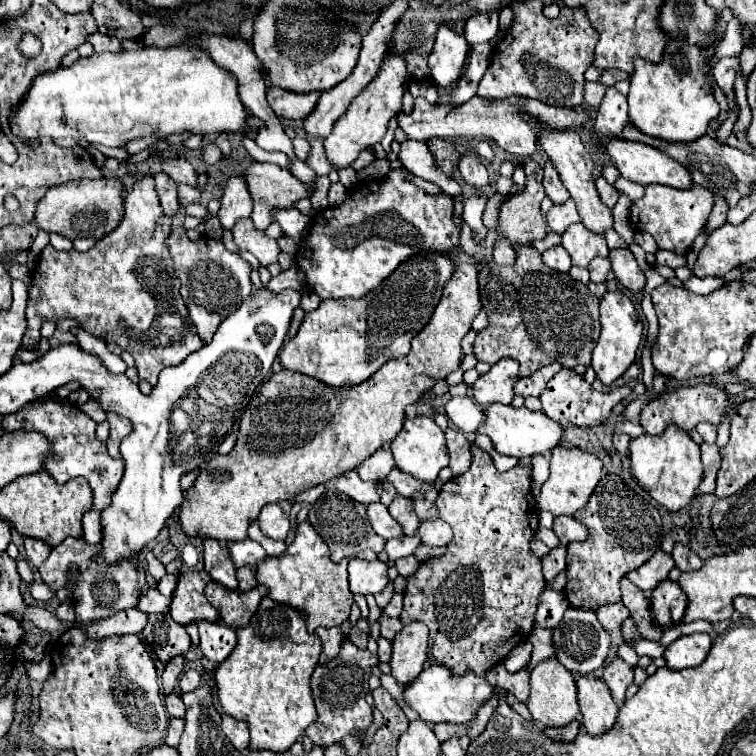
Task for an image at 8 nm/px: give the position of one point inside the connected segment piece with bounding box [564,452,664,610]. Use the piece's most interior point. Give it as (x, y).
(624, 528)

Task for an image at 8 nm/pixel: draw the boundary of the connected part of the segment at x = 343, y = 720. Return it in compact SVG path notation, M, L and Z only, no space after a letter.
M344 640L336 658L332 658L324 666L316 666L312 674L312 696L318 710L318 720L306 730L306 736L314 744L330 746L332 742L342 740L352 730L368 730L368 726L372 724L372 708L366 704L366 694L370 692L370 668L378 662L374 656L368 656L368 650L360 650L350 640Z

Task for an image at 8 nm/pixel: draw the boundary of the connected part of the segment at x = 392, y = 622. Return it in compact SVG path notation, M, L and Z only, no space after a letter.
M382 612L382 616L380 616L380 624L382 624L380 634L382 634L384 638L388 638L388 640L394 640L394 636L402 630L400 620L398 620L398 618L390 618L390 616L386 616L384 612Z

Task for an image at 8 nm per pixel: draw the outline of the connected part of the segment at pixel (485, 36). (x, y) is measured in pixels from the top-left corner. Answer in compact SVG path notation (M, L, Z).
M500 10L474 14L464 24L464 36L470 46L476 46L480 42L492 42L498 36L498 16Z

